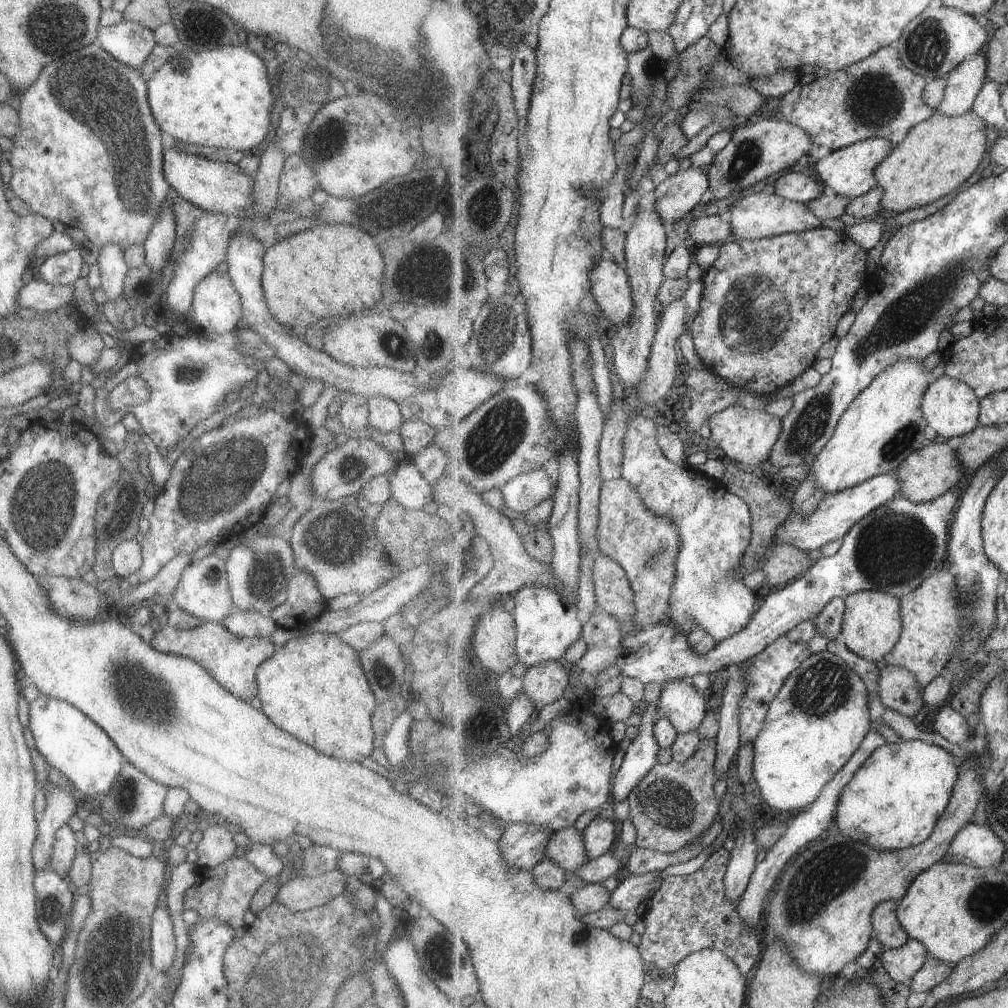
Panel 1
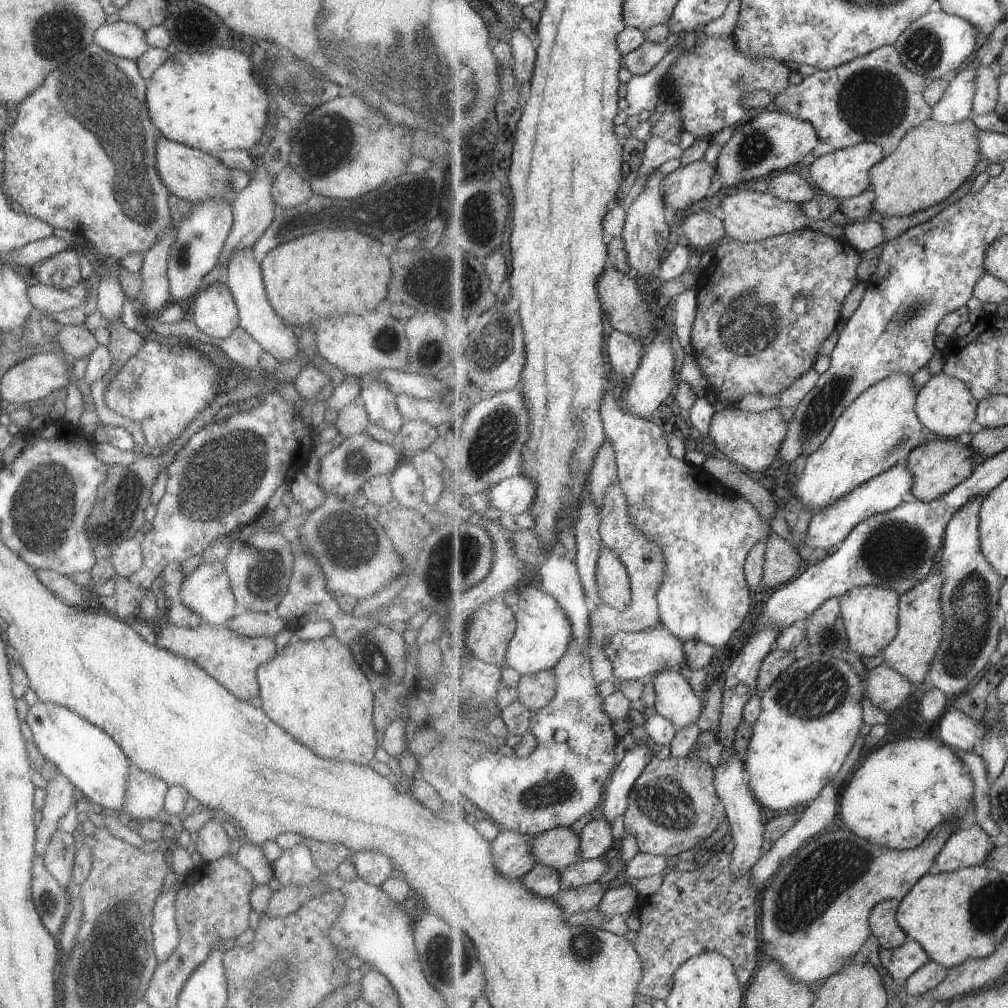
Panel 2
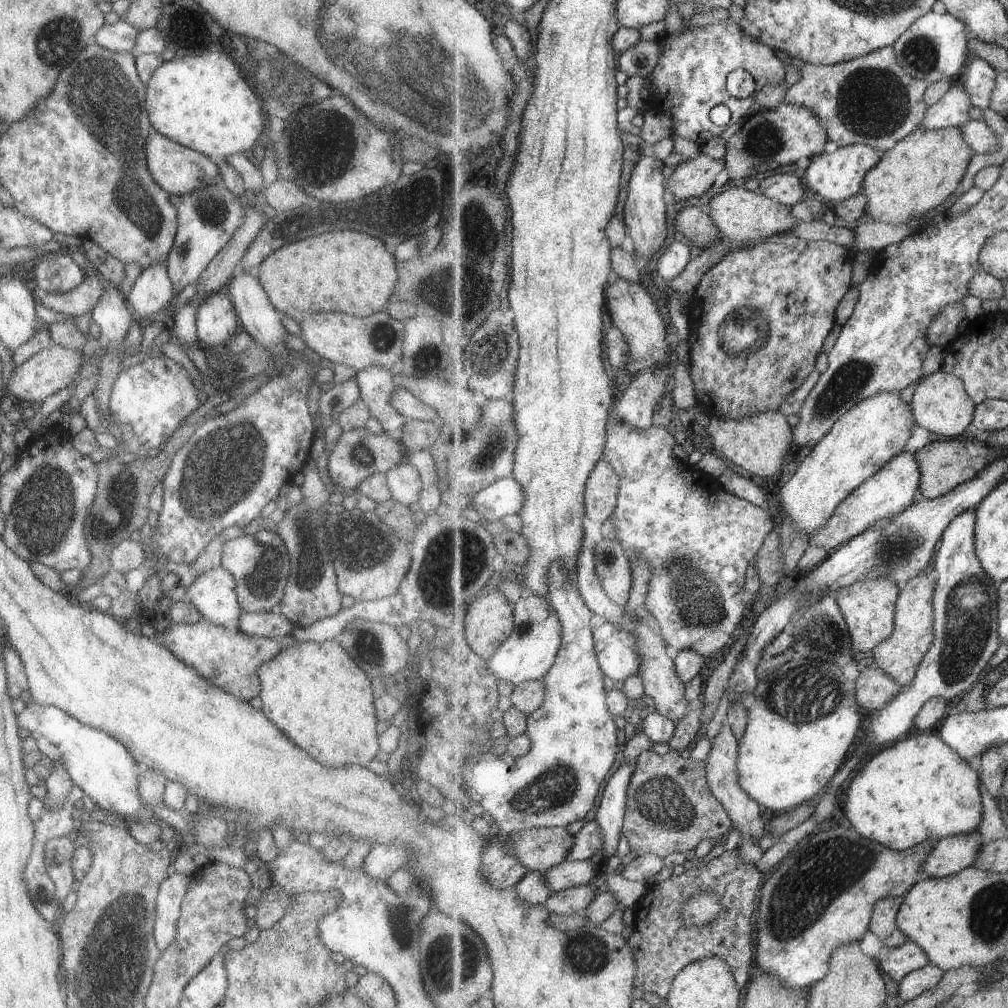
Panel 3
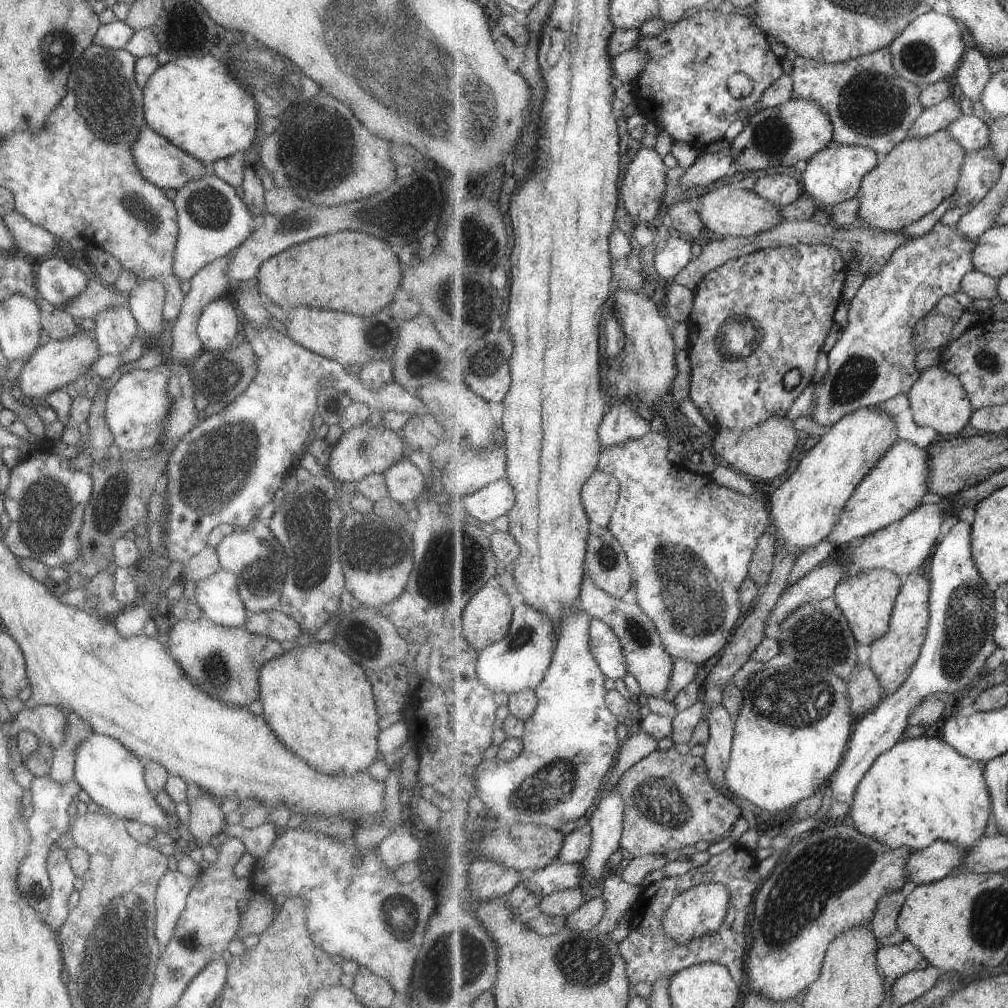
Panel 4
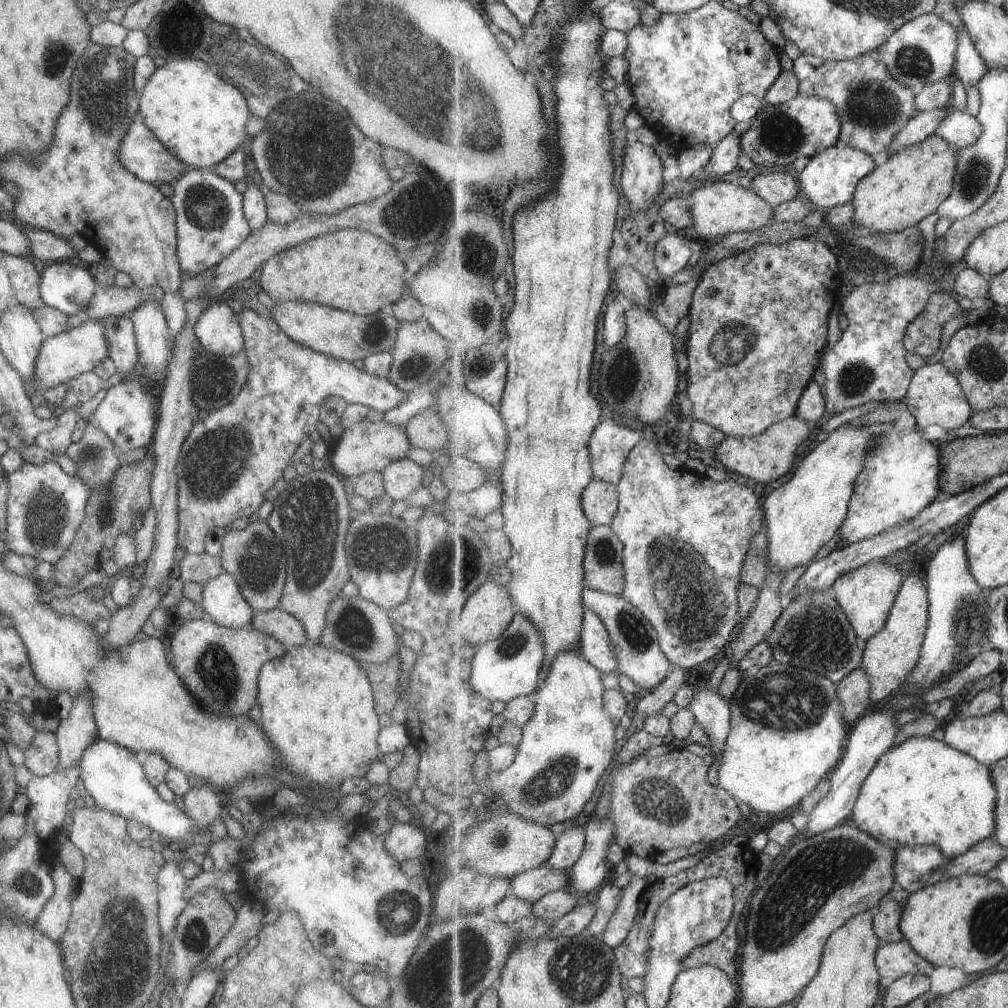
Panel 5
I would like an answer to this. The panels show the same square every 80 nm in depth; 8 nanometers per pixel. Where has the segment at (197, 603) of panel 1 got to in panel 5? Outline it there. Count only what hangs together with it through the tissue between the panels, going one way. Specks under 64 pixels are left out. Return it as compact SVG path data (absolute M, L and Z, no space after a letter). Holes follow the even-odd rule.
M219 573L202 585L201 602L204 618L224 627L247 627L253 612L239 592L235 577Z

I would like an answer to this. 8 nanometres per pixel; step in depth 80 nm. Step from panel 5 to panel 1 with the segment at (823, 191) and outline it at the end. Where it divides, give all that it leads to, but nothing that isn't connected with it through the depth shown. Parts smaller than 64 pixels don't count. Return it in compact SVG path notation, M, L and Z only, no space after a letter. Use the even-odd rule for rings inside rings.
M888 138L865 139L851 146L832 151L826 157L819 159L815 170L818 178L826 184L828 190L835 190L837 194L846 197L860 197L879 186L880 182L876 177L877 165L880 165L894 148L894 142Z

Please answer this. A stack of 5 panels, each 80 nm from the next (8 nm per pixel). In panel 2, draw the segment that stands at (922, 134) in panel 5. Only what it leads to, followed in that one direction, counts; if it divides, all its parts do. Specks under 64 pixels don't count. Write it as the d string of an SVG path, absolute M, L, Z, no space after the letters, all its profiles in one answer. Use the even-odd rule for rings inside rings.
M976 62L967 65L960 72L955 72L949 80L949 88L944 97L933 107L932 118L940 123L952 125L965 119L971 119L974 113L978 68Z

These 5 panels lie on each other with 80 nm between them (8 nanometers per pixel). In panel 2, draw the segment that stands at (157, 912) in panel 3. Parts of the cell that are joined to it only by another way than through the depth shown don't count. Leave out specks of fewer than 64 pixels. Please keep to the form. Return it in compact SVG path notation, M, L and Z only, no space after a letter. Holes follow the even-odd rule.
M176 881L155 899L150 920L152 951L161 963L174 951L178 943L178 930L174 919L174 896L181 883Z

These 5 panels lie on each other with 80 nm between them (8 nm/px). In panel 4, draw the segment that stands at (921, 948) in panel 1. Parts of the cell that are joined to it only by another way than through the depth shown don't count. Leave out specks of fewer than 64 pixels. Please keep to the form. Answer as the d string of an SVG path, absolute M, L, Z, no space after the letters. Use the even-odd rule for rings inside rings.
M909 940L898 945L882 945L876 957L881 974L895 980L908 972L926 969L930 965L928 958Z

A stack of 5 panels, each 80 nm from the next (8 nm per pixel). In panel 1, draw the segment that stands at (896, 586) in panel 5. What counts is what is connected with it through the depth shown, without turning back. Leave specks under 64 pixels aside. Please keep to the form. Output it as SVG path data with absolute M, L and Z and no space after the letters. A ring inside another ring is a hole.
M859 591L855 594L850 594L846 598L846 613L844 614L844 623L842 633L839 638L856 655L864 658L867 661L874 663L885 660L891 660L893 649L896 648L903 634L904 626L902 622L902 606L901 601L890 594L879 591Z

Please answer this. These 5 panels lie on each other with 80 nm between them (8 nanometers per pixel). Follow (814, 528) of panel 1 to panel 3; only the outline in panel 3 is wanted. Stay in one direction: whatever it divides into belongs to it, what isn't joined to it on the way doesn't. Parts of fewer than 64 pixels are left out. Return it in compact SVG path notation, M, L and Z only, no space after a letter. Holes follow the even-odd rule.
M905 450L888 465L856 488L836 509L829 523L817 532L812 532L809 542L814 547L823 547L830 552L848 543L854 536L865 532L875 522L901 514L915 502L915 494L920 490L921 471L916 454Z

